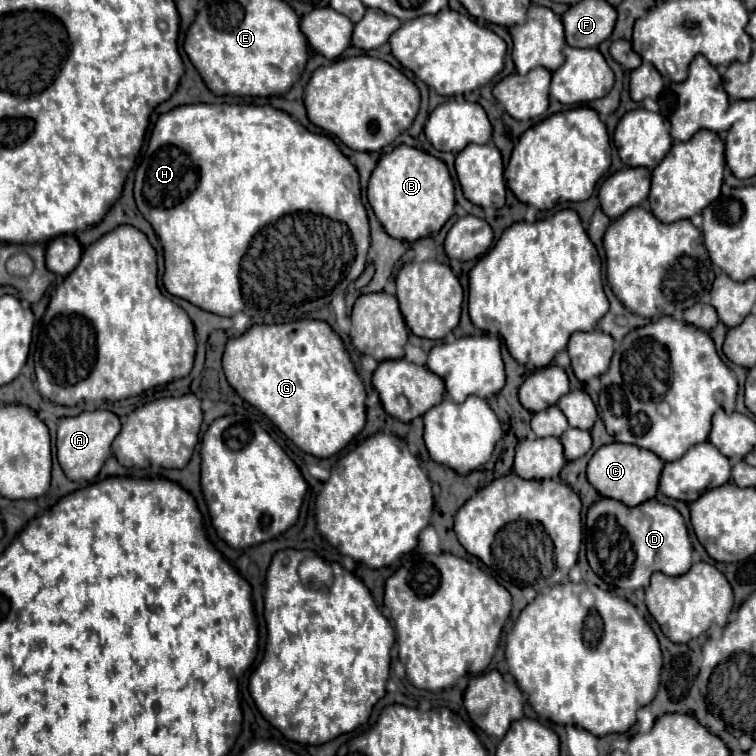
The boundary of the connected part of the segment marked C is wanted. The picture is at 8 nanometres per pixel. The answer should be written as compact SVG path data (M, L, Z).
M612 442L594 452L588 462L588 482L600 492L600 496L614 498L626 506L638 506L658 492L658 478L662 472L664 462L644 448L636 448L634 444L620 444Z

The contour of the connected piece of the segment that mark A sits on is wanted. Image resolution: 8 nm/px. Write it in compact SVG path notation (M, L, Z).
M108 410L82 412L80 416L74 418L62 418L56 436L56 456L68 480L92 482L98 476L106 458L112 454L110 446L118 432L120 432L120 418Z

